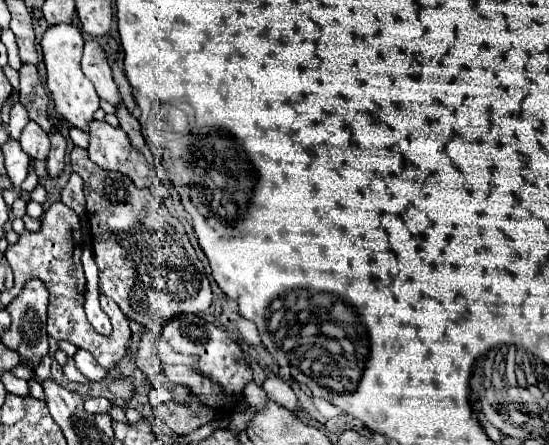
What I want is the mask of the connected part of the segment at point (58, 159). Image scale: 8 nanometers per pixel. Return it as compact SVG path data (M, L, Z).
M58 131L49 133L49 137L51 137L51 151L47 157L47 171L51 177L57 177L63 171L67 141Z

